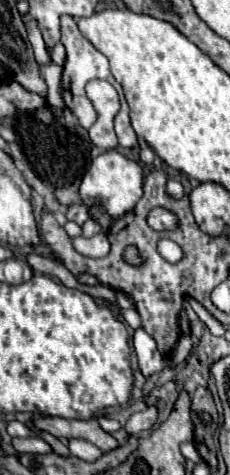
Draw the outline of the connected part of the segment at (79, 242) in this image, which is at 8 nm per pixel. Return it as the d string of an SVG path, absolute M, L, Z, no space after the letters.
M98 233L96 237L90 237L90 239L86 239L86 237L74 237L72 245L84 257L106 257L108 249L110 249L108 237L104 233Z

